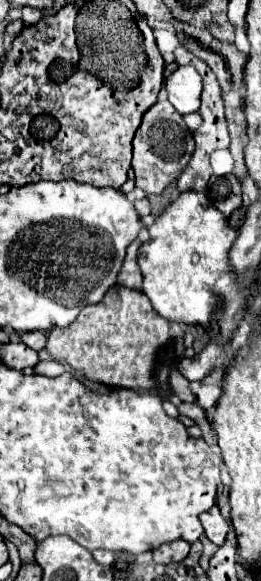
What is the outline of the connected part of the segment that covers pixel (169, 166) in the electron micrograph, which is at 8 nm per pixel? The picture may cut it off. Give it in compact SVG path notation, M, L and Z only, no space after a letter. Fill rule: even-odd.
M157 100L145 114L133 138L133 170L137 188L147 194L161 194L171 182L179 178L195 150L193 132L189 132L183 116L167 100Z

